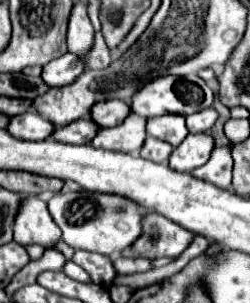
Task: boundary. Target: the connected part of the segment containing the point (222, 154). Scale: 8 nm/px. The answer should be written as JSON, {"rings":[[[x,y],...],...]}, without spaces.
{"rings":[[[215,147],[211,151],[211,157],[205,165],[197,167],[191,171],[193,177],[209,181],[221,189],[227,189],[231,185],[231,169],[233,169],[233,157],[231,157],[231,147]]]}

